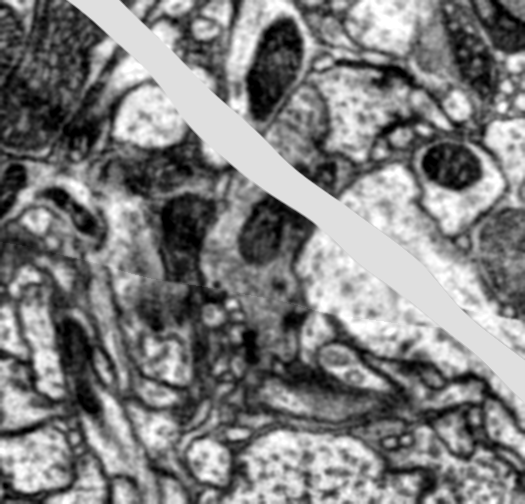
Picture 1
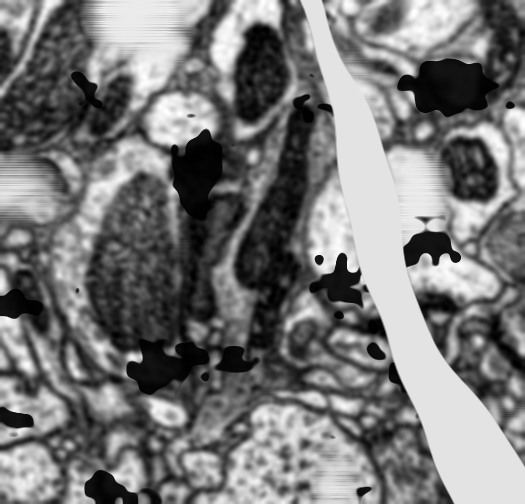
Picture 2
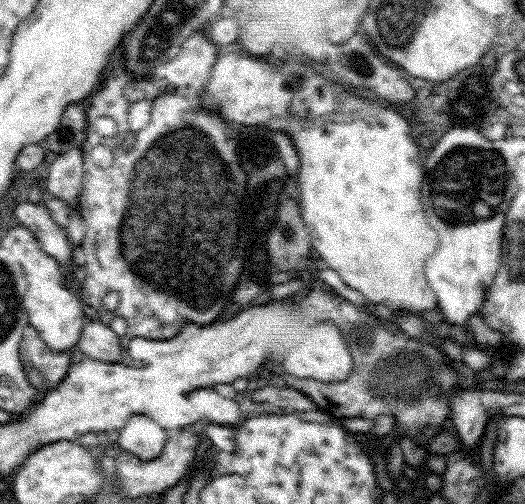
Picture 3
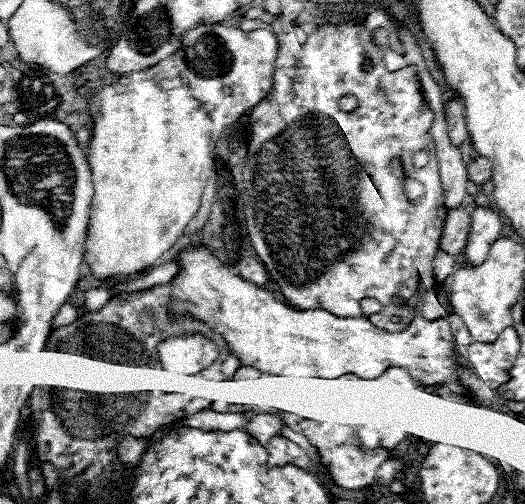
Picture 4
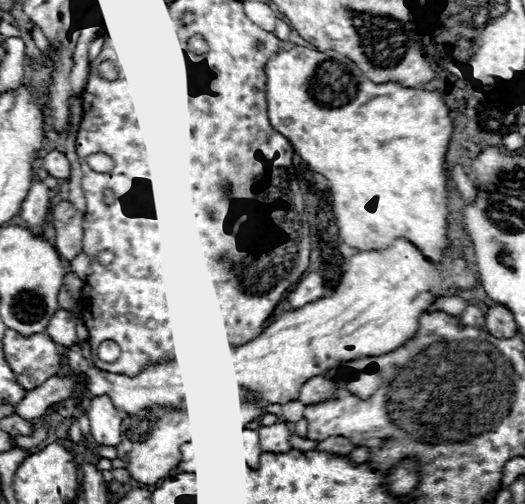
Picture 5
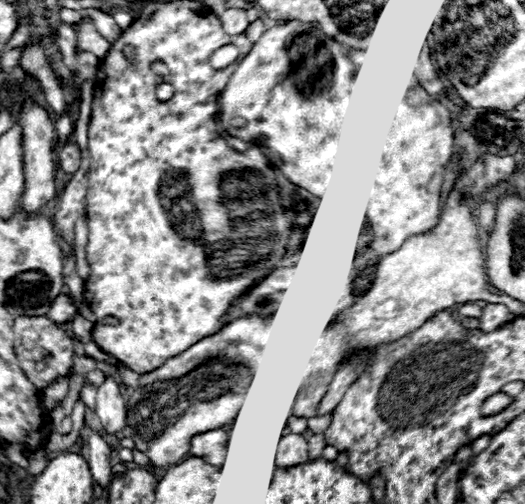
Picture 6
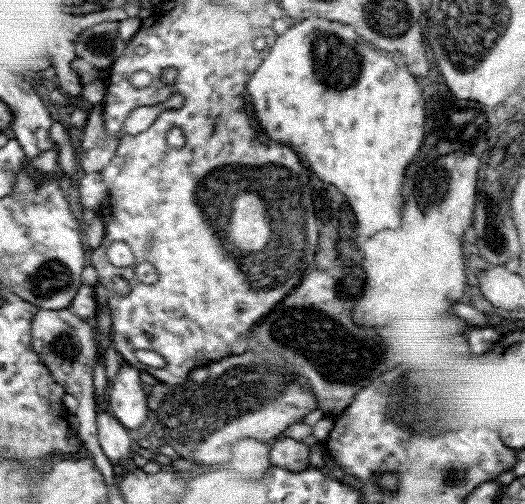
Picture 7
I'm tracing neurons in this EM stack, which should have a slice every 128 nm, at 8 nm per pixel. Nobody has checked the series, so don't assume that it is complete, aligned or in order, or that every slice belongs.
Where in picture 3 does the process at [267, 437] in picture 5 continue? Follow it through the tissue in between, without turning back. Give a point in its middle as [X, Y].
[205, 406]

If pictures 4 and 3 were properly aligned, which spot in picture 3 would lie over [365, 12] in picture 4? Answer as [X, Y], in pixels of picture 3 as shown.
[161, 2]

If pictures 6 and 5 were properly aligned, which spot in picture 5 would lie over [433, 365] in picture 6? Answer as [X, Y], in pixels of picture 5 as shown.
[458, 372]

